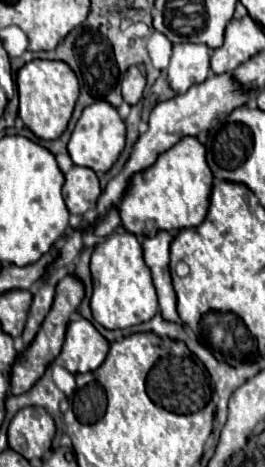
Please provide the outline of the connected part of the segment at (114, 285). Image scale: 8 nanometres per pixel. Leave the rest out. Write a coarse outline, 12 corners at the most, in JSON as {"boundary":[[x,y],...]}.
{"boundary":[[112,233],[90,259],[92,317],[126,329],[158,313],[134,233]]}

